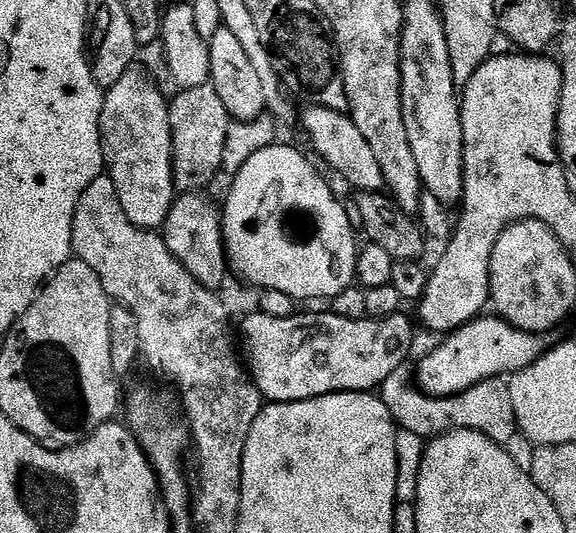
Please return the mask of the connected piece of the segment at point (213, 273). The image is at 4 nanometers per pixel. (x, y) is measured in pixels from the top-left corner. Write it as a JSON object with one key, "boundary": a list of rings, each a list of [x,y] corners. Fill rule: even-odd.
{"boundary":[[[204,191],[187,192],[178,195],[173,201],[169,217],[165,219],[163,235],[171,254],[198,280],[204,288],[221,290],[225,284],[225,275],[230,275],[231,265],[225,251],[225,229],[223,212]]]}

